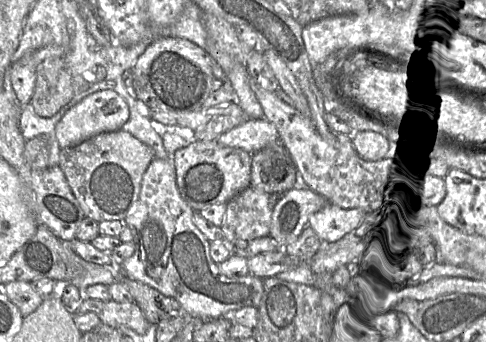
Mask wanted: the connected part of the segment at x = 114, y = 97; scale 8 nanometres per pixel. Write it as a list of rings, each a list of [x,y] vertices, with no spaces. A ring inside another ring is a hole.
[[[112,90],[92,93],[71,107],[57,123],[55,135],[61,149],[79,143],[104,132],[114,132],[122,128],[129,119],[129,107],[123,97]]]

